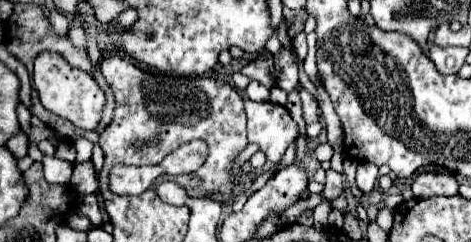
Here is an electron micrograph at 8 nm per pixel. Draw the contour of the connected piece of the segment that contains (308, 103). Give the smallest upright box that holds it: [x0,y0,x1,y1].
[297,85,317,123]

